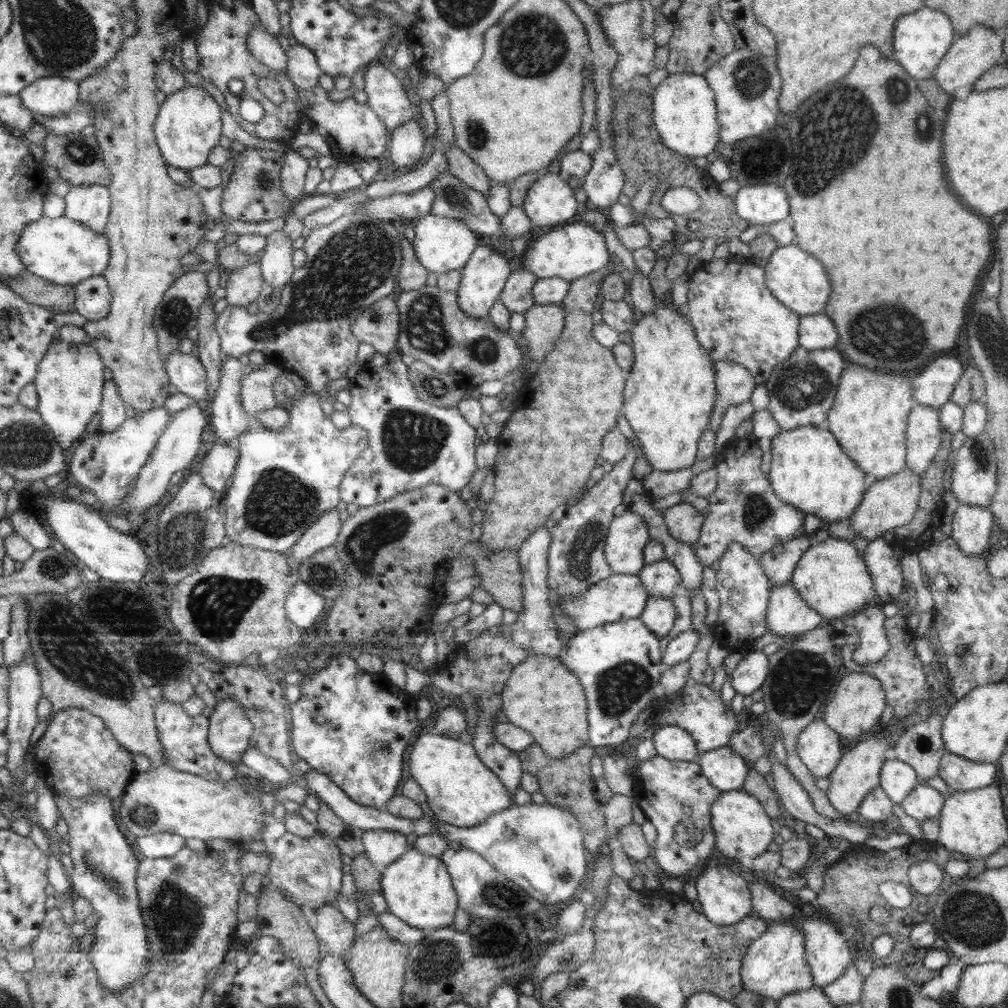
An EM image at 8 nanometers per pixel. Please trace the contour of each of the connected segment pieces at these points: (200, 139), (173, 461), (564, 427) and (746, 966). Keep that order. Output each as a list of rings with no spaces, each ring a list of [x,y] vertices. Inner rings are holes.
[[[190,84],[166,95],[166,100],[159,106],[154,128],[165,163],[187,172],[207,164],[208,155],[221,142],[222,116],[221,107],[203,87]]]
[[[196,402],[187,408],[172,413],[172,417],[168,419],[164,431],[158,437],[158,444],[150,451],[148,460],[140,468],[140,474],[136,478],[126,502],[122,504],[125,516],[138,514],[140,509],[147,510],[151,505],[158,504],[164,494],[166,494],[166,491],[172,487],[170,480],[172,480],[174,472],[178,472],[178,470],[184,471],[189,468],[190,463],[197,454],[196,452],[198,452],[198,448],[200,448],[202,432],[204,432],[204,428],[208,424],[206,414],[201,402]]]
[[[608,262],[608,266],[604,266],[606,269],[590,272],[570,282],[568,294],[562,302],[565,319],[559,342],[552,352],[548,352],[544,361],[527,374],[525,386],[516,392],[516,411],[512,412],[496,438],[499,451],[492,468],[495,492],[484,511],[482,535],[479,538],[490,552],[518,551],[538,527],[544,526],[556,507],[581,493],[587,480],[598,474],[595,464],[602,450],[602,438],[618,427],[616,422],[624,408],[625,374],[616,362],[612,349],[600,345],[592,336],[592,313],[601,301],[601,283],[611,272],[609,268],[612,264]]]
[[[785,920],[770,923],[766,932],[747,948],[746,956],[740,962],[739,974],[744,988],[776,1002],[790,993],[812,988],[814,984],[810,965],[806,961],[804,931]]]

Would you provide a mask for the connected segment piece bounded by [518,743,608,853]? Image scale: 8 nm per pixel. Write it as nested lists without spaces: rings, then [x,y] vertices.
[[[538,743],[519,751],[522,770],[534,773],[540,783],[540,790],[546,797],[546,802],[572,811],[580,822],[585,834],[584,848],[592,853],[597,853],[598,848],[608,842],[606,830],[606,817],[603,813],[603,805],[594,796],[594,777],[590,773],[590,760],[595,755],[595,748],[586,744],[578,747],[574,752],[562,758],[551,759],[546,756],[544,749]]]

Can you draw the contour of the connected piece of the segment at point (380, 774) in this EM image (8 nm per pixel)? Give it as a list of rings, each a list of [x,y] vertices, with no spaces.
[[[342,652],[340,658],[318,673],[305,676],[300,690],[299,699],[288,707],[291,746],[296,758],[303,758],[312,769],[330,777],[354,802],[384,810],[404,776],[404,752],[421,724],[416,716],[416,699],[392,684],[383,672],[368,673],[358,668],[352,652]]]

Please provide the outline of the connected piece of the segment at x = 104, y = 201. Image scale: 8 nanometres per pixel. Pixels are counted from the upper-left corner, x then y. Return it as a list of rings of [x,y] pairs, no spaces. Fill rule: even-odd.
[[[98,184],[73,186],[63,199],[66,203],[66,217],[82,223],[93,232],[103,233],[110,218],[108,187]]]

